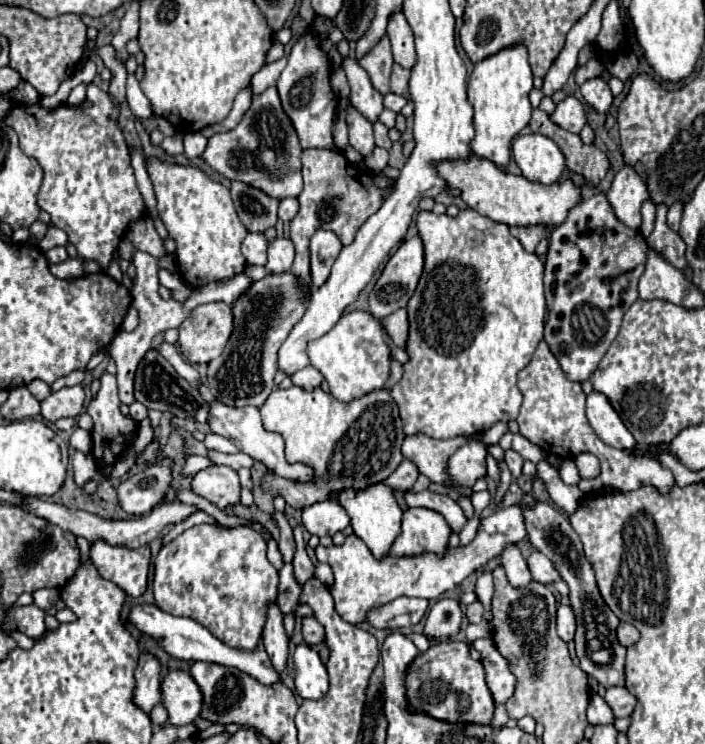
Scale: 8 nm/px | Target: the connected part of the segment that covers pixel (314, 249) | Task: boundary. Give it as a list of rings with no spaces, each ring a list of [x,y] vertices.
[[[316,230],[310,238],[310,272],[314,290],[326,282],[330,268],[342,250],[342,242],[330,230]]]

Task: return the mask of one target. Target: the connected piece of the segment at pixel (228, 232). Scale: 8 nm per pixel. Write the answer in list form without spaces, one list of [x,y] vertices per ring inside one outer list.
[[[148,158],[146,170],[154,184],[160,220],[164,222],[170,238],[176,242],[176,260],[182,278],[190,282],[188,286],[198,288],[202,284],[240,274],[246,266],[240,244],[248,230],[236,214],[230,190],[220,182],[214,182],[196,166],[168,164],[158,158]]]

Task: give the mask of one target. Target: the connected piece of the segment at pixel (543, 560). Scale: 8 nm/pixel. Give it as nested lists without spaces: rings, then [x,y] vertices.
[[[534,550],[528,558],[528,568],[532,572],[532,578],[536,582],[542,582],[542,584],[554,584],[562,578],[558,578],[558,570],[554,570],[554,564],[550,562],[550,558],[546,558],[542,552]]]

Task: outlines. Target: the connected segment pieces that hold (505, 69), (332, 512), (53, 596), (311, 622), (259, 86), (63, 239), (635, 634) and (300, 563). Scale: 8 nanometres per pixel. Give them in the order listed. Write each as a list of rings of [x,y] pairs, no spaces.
[[[524,46],[504,48],[498,54],[478,62],[468,82],[470,82],[468,102],[474,108],[476,128],[476,136],[470,142],[470,150],[476,156],[494,162],[498,168],[506,168],[512,158],[510,156],[512,140],[524,126],[528,126],[532,114],[532,106],[528,100],[528,94],[532,90],[532,70],[528,64],[526,48]]]
[[[316,502],[314,506],[308,506],[302,510],[302,524],[310,534],[316,536],[334,536],[336,532],[344,530],[348,526],[350,518],[346,514],[346,510],[332,502]]]
[[[42,588],[42,590],[36,590],[34,594],[34,604],[42,610],[48,610],[50,606],[56,604],[56,600],[60,598],[60,592],[56,588]]]
[[[304,616],[304,620],[302,620],[302,634],[304,634],[304,642],[310,644],[310,646],[324,640],[324,628],[314,616]]]
[[[284,56],[284,58],[276,60],[276,62],[266,64],[260,72],[256,72],[256,74],[252,76],[252,80],[250,80],[252,94],[254,94],[254,96],[256,96],[256,94],[262,94],[262,90],[274,86],[276,80],[278,80],[278,76],[280,76],[280,72],[286,68],[286,62],[288,62],[288,60],[286,60],[286,56]]]
[[[50,226],[44,238],[39,242],[39,247],[46,252],[56,246],[65,246],[68,242],[66,232],[55,226]]]
[[[620,622],[620,626],[618,626],[618,642],[622,644],[622,646],[632,646],[634,642],[638,642],[638,638],[640,638],[640,632],[632,626],[632,624],[626,624],[626,622]]]
[[[296,526],[294,528],[294,538],[296,538],[296,544],[298,544],[298,550],[294,554],[294,576],[298,582],[306,582],[314,576],[314,564],[308,560],[306,556],[306,550],[304,550],[304,540],[302,540],[302,526]]]

